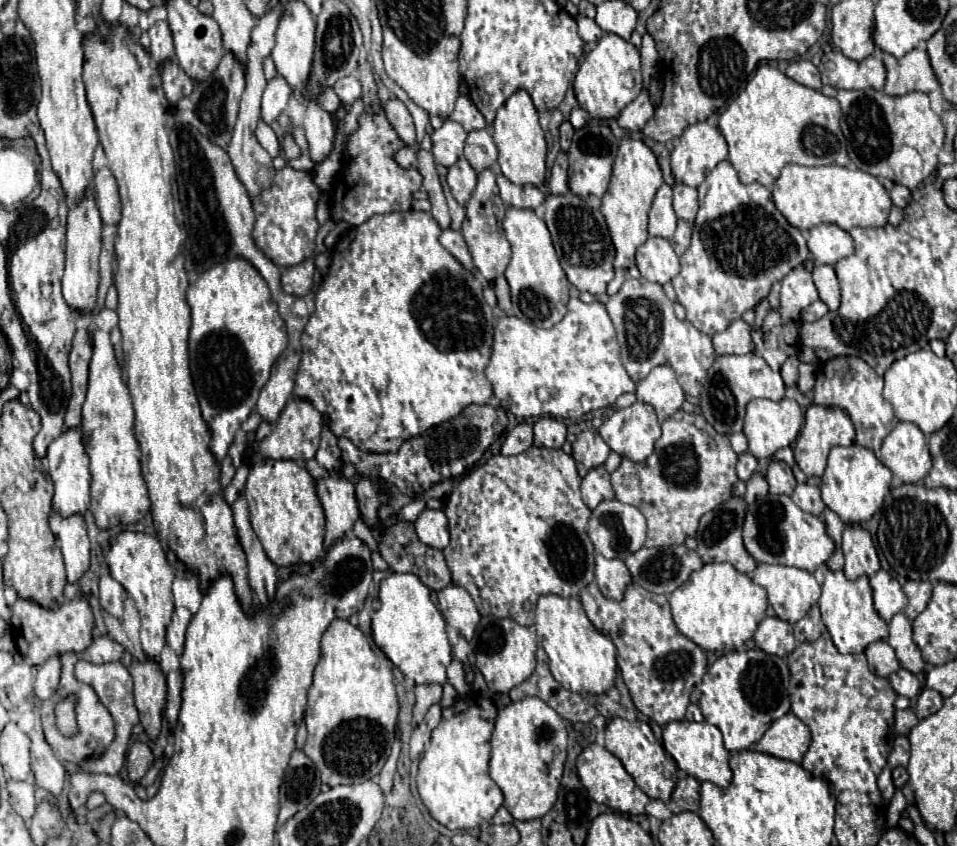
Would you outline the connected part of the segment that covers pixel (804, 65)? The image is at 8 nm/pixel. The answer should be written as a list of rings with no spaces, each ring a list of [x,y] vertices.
[[[800,59],[800,61],[792,61],[786,69],[786,75],[806,87],[812,87],[812,89],[822,89],[822,81],[820,81],[820,71],[812,65],[812,61],[806,61],[806,59]]]

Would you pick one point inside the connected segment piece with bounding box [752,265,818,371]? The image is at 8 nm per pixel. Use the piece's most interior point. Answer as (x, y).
(778, 339)

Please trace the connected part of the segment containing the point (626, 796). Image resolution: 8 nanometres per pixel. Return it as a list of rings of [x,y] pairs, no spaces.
[[[592,743],[588,749],[584,749],[578,759],[576,759],[576,771],[580,781],[584,783],[584,787],[588,789],[588,795],[592,795],[592,799],[596,803],[608,805],[608,808],[624,815],[634,816],[642,815],[646,803],[650,801],[650,797],[640,791],[634,783],[634,779],[626,773],[624,765],[620,763],[618,757],[614,757],[610,751],[606,751],[604,747]]]

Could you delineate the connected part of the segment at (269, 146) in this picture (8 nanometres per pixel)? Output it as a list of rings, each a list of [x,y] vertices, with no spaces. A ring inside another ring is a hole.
[[[258,123],[258,127],[256,127],[256,137],[258,137],[258,141],[260,141],[260,145],[272,155],[272,157],[278,157],[280,155],[280,143],[278,143],[278,139],[276,139],[276,135],[274,135],[274,131],[272,131],[272,127],[268,125],[268,123]]]

